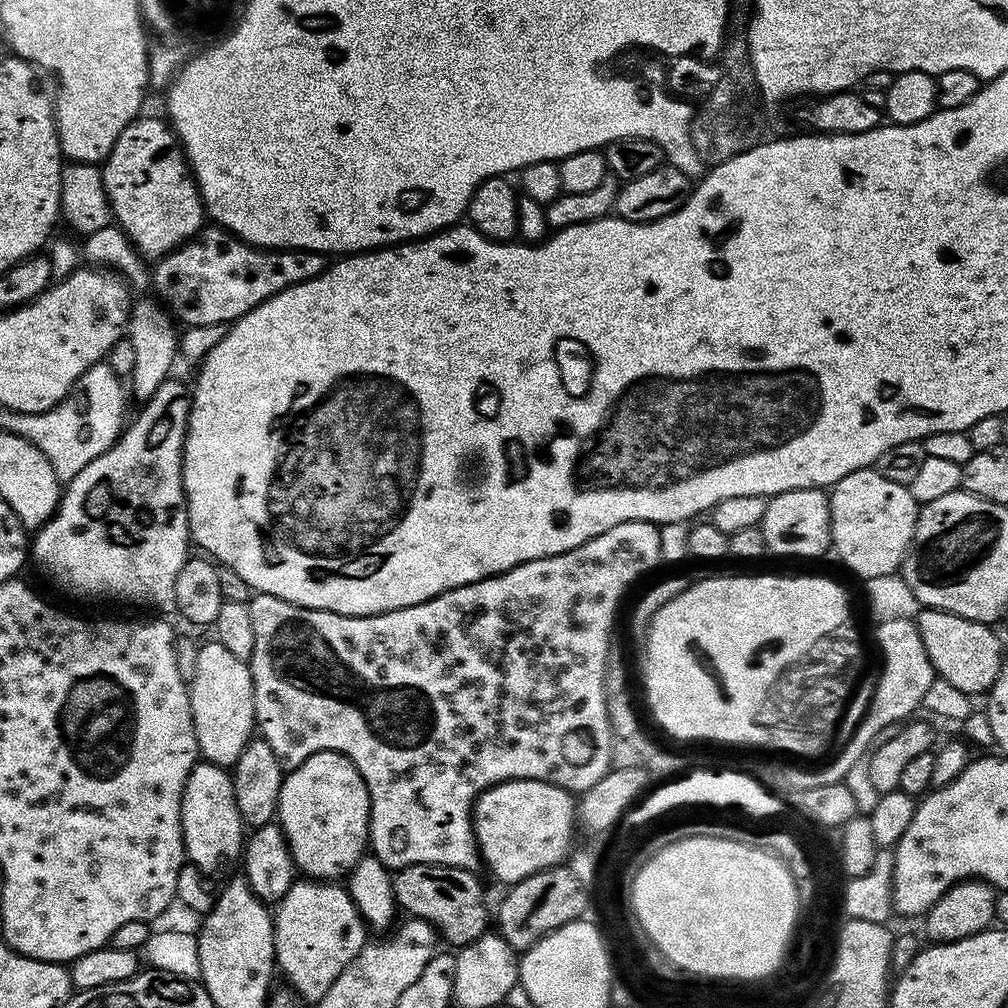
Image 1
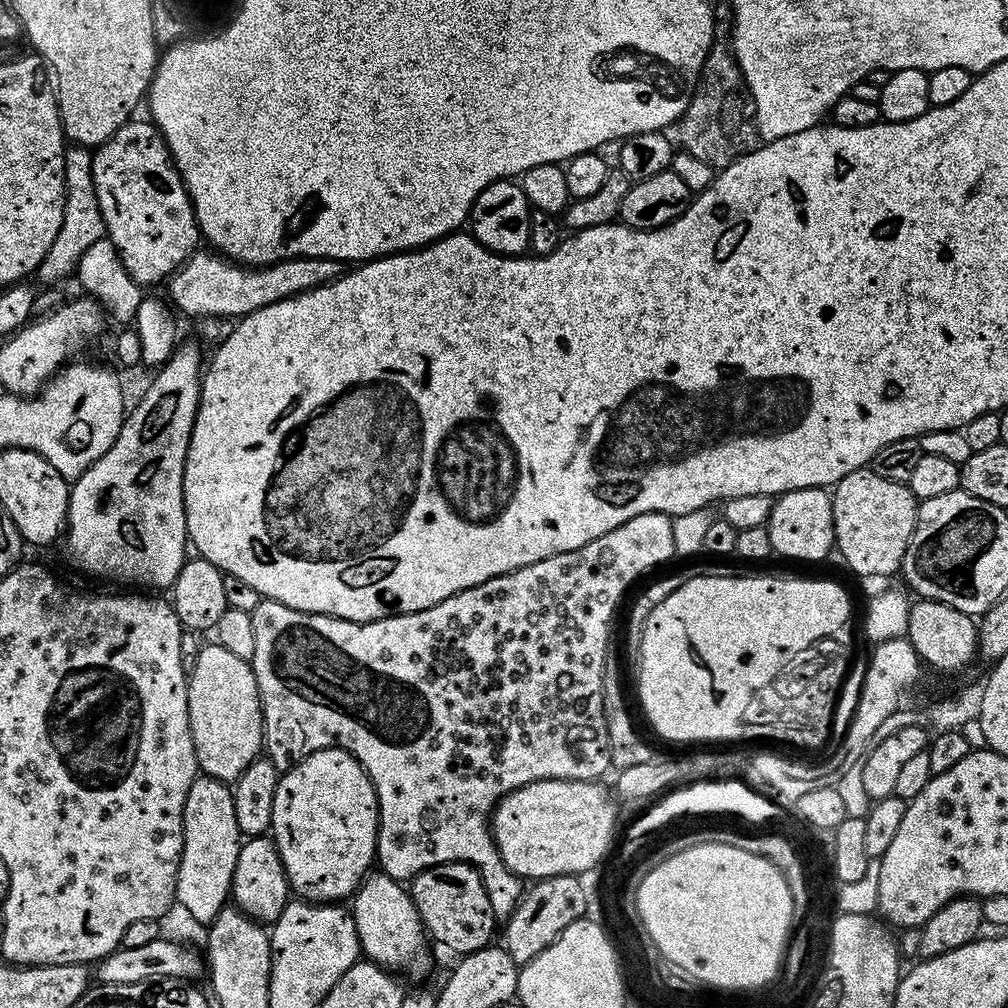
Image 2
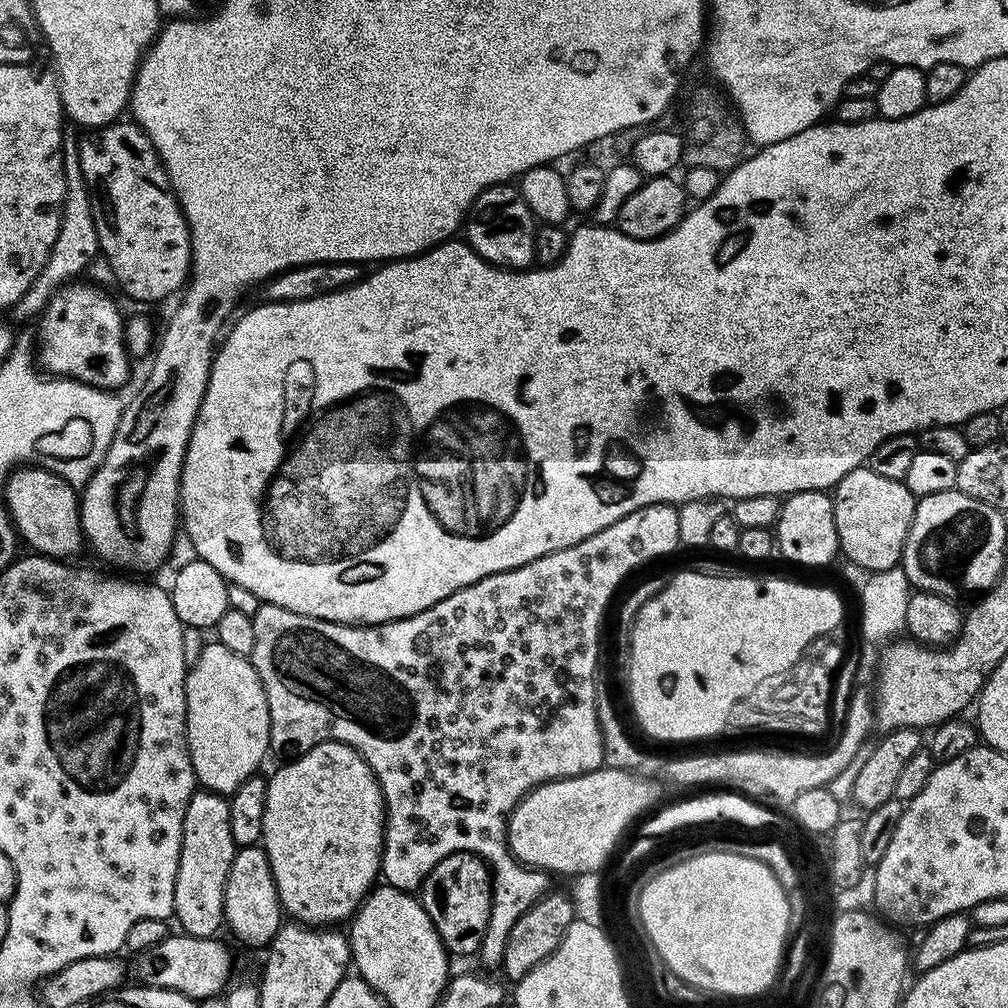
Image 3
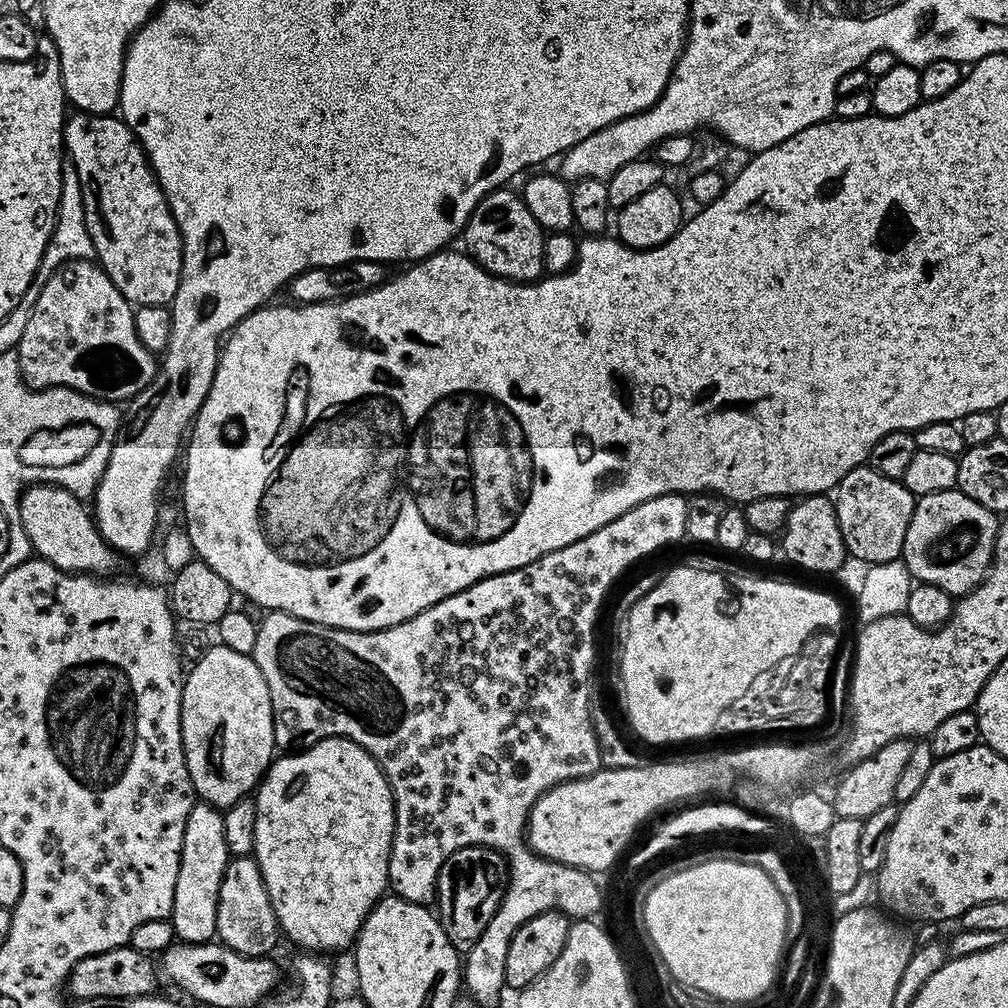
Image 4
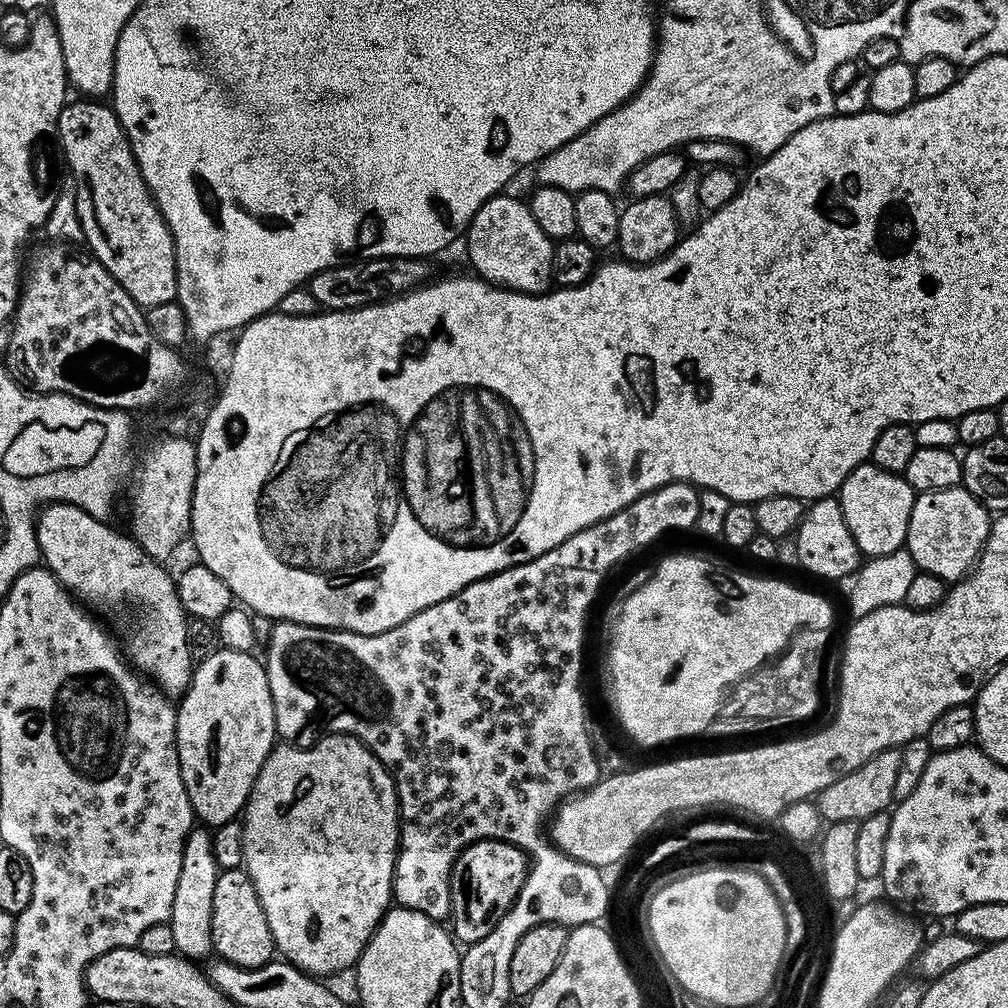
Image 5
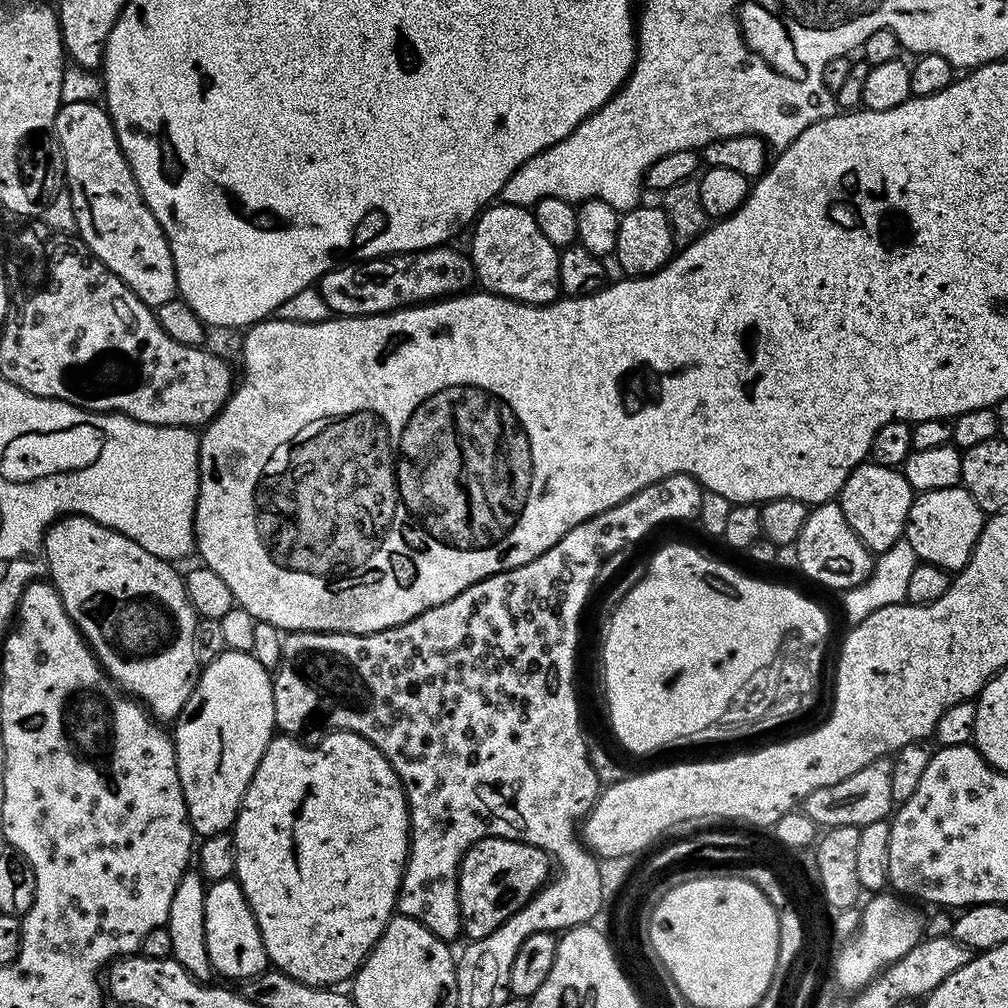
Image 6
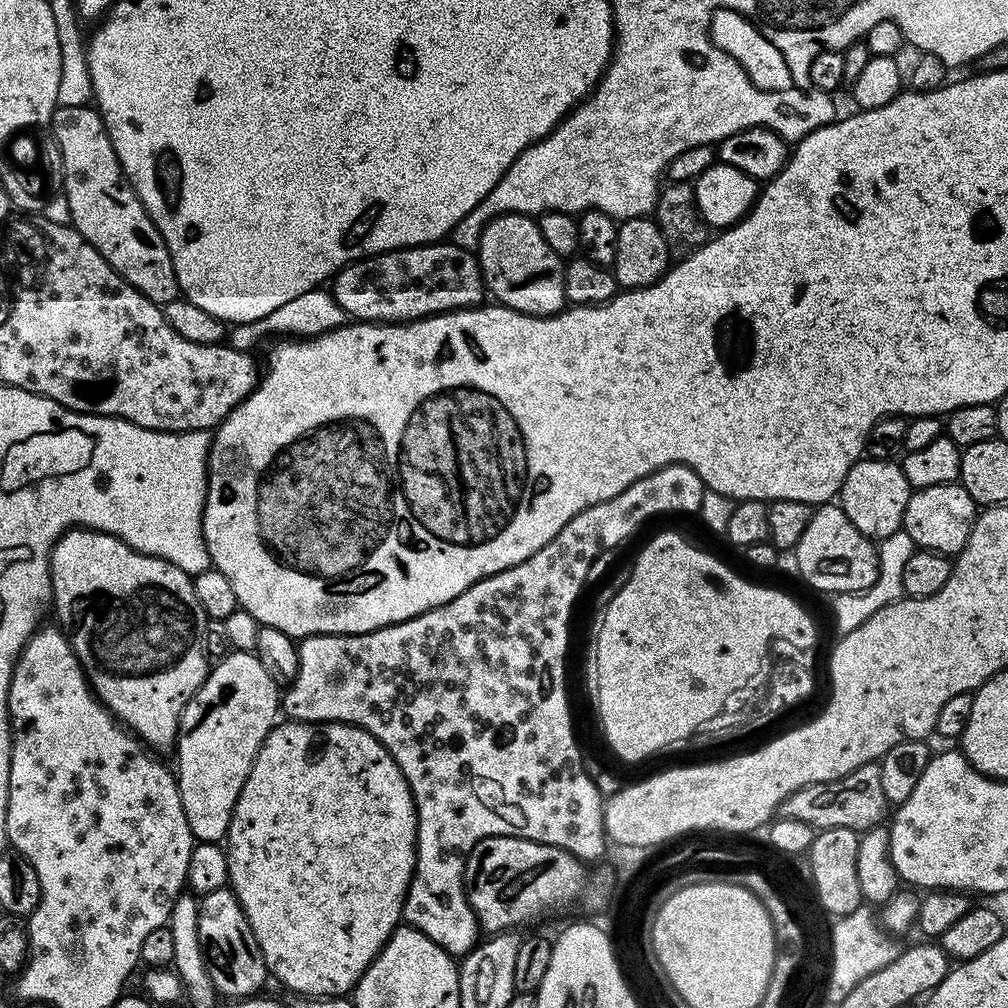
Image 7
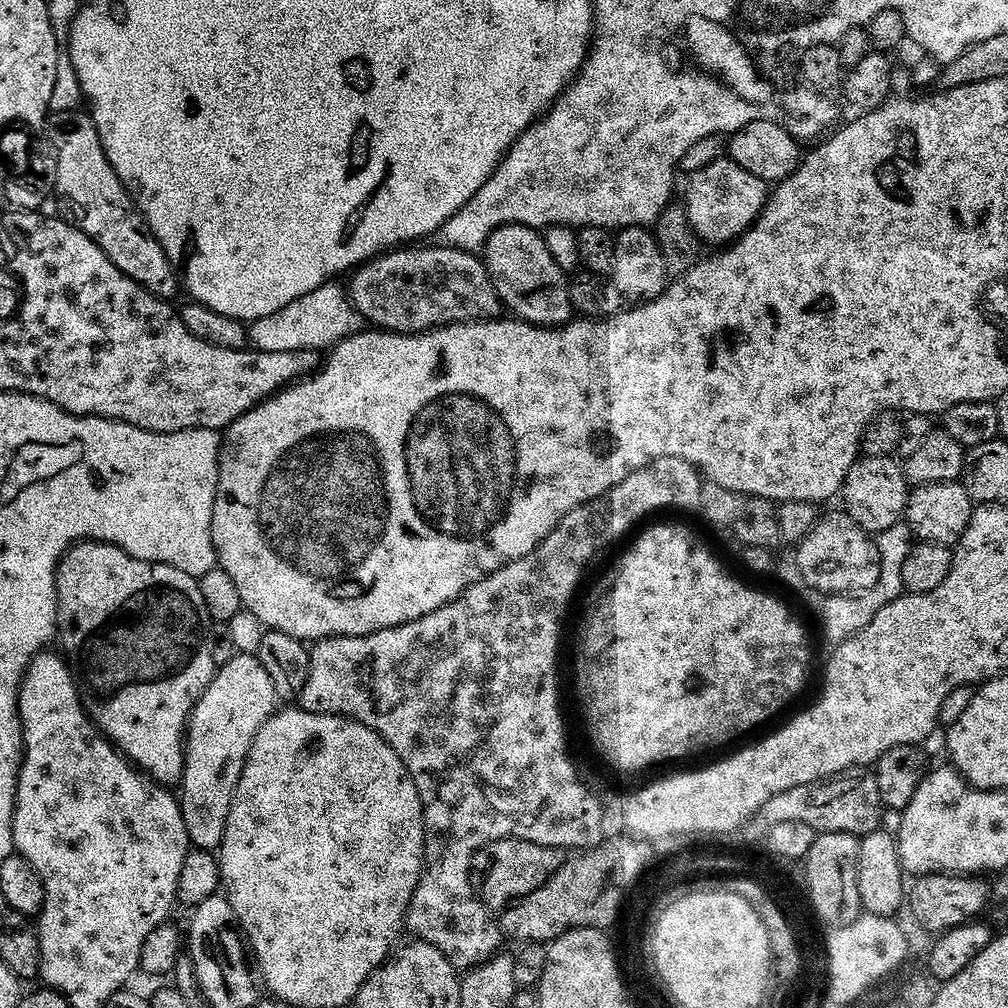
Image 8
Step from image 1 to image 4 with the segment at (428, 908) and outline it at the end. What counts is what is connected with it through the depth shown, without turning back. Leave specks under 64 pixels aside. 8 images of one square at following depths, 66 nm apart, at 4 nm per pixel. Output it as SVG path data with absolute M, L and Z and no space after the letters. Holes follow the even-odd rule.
M479 846L463 848L454 854L450 854L450 858L446 858L446 862L436 879L434 908L438 913L438 919L446 938L450 938L450 942L458 950L467 950L476 943L478 938L482 938L490 918L494 918L494 914L502 902L509 875L509 861L505 860L503 854L494 848L482 848Z

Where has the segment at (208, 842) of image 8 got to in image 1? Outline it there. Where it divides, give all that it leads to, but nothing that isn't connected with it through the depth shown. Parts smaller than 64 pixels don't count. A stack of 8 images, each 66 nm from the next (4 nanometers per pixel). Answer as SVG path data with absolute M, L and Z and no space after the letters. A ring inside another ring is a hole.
M215 642L201 643L188 697L192 703L194 734L198 738L201 757L209 764L235 765L244 747L253 739L256 728L251 667L234 658L226 646Z

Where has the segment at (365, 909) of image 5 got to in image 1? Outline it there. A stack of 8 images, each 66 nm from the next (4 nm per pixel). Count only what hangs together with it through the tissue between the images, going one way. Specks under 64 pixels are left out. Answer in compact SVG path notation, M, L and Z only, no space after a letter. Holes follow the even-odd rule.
M319 752L306 758L302 766L291 769L285 775L282 790L278 794L276 820L284 832L297 869L305 877L321 882L336 882L347 877L352 867L366 855L369 847L368 823L371 805L362 774L358 774L355 766L341 752Z

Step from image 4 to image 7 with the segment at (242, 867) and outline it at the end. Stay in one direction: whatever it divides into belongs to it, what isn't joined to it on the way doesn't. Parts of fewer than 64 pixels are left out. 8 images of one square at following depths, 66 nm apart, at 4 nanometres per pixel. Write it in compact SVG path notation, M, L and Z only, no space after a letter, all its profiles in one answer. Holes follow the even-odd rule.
M231 887L214 890L214 894L199 897L198 942L206 960L206 970L210 972L210 982L214 982L217 993L224 998L254 996L261 991L264 983L269 983L268 967L262 958L262 950L246 922L246 914Z

